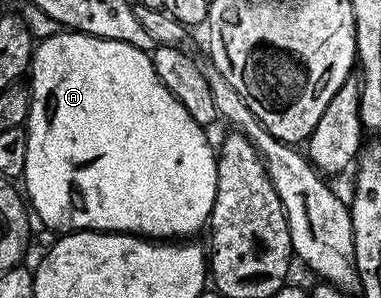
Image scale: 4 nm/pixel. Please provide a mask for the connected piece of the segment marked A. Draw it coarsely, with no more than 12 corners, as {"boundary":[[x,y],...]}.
{"boundary":[[33,49],[31,209],[188,240],[214,146],[147,50]]}

